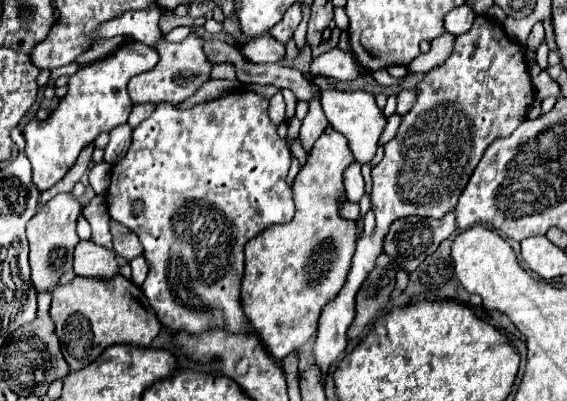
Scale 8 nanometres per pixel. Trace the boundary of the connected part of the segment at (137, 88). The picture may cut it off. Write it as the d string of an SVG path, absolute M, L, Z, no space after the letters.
M191 32L179 44L171 44L165 38L161 38L155 50L161 58L159 64L149 72L133 76L131 82L129 82L129 86L131 86L129 96L131 96L133 104L145 104L145 102L151 102L151 104L161 104L161 102L177 104L177 102L183 102L185 98L193 96L203 86L203 82L209 80L209 74L211 74L213 66L207 60L207 56L203 54L203 38L197 36L195 32Z

